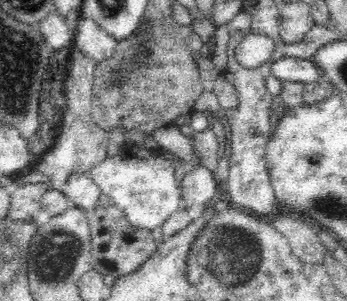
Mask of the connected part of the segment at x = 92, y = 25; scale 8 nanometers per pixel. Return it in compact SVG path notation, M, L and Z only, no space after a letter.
M80 18L78 28L75 30L73 48L86 55L97 64L114 55L119 44L106 30L96 22Z

